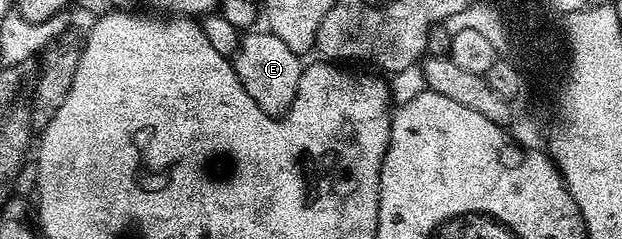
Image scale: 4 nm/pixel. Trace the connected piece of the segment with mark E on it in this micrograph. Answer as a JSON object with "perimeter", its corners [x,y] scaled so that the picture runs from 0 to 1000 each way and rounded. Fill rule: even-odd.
{"perimeter":[[[431,121],[395,126],[386,151],[386,180],[381,213],[371,234],[371,259],[384,339],[394,360],[397,389],[404,389],[410,439],[416,456],[423,456],[423,473],[450,490],[468,456],[468,439],[474,423],[474,389],[481,372],[487,247],[468,205],[461,205],[461,188],[455,188],[455,172],[449,172],[449,155],[437,146]]]}

